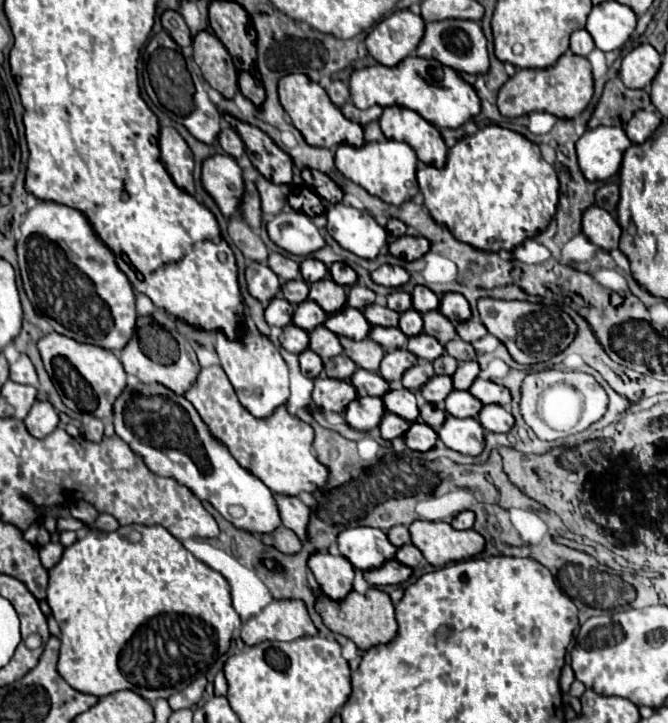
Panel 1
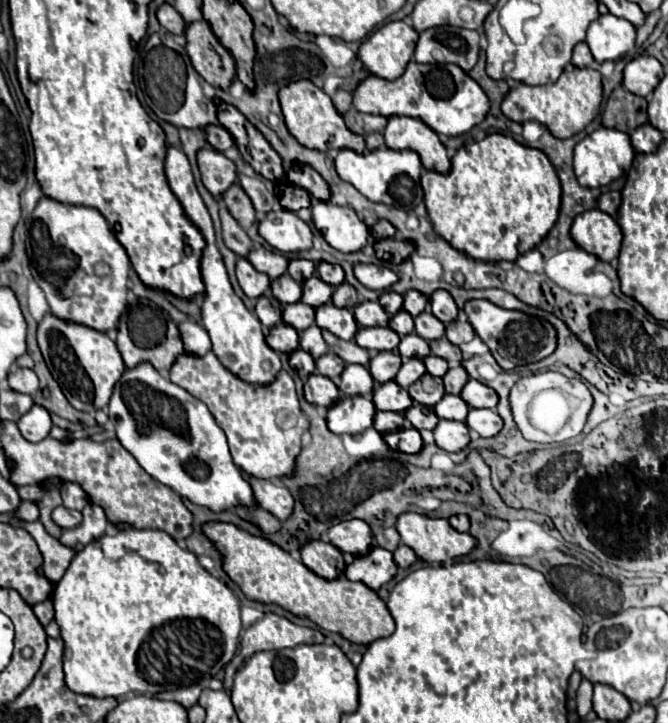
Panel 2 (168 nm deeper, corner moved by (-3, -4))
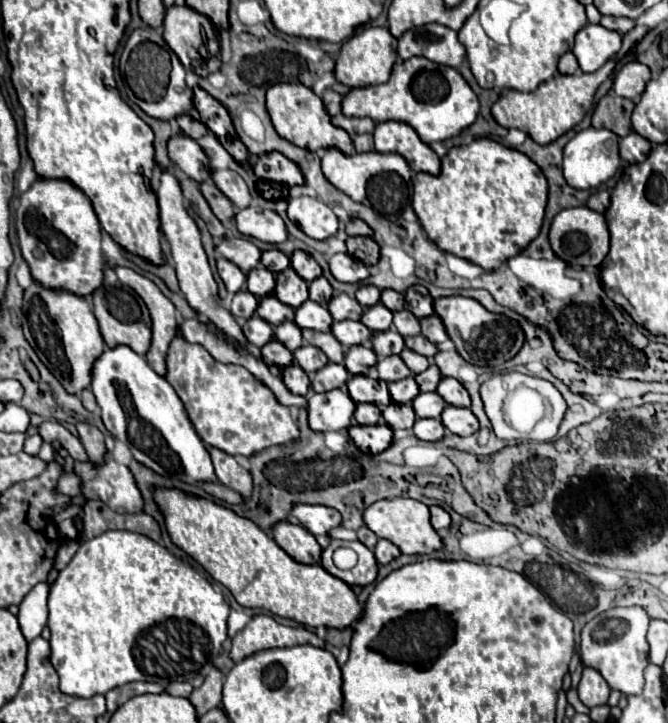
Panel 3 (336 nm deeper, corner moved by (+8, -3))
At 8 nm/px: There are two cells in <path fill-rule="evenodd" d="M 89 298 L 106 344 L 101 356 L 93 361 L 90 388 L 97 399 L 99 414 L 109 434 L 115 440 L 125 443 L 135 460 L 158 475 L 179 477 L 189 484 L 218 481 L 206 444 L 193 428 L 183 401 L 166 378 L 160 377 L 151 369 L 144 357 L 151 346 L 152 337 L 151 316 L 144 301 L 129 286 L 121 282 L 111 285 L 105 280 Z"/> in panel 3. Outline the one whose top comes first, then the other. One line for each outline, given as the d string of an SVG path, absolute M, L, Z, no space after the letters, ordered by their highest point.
M104 280L102 286L95 289L89 298L106 346L128 345L138 355L145 356L151 346L152 323L149 310L141 297L121 282L111 285Z
M128 345L106 346L101 356L93 361L90 388L97 399L105 428L115 440L125 443L131 449L132 456L139 463L158 475L179 477L189 484L218 481L206 444L193 428L183 401L166 378L160 377L151 369L144 356L135 353Z

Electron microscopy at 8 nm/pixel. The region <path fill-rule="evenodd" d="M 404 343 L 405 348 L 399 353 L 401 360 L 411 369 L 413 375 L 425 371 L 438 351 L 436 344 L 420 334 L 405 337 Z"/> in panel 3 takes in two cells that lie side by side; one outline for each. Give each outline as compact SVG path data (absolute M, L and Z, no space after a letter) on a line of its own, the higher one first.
M412 335L404 338L405 348L419 353L427 357L428 360L432 361L432 358L437 353L438 349L436 344L429 342L423 335Z
M403 348L403 351L399 353L399 357L411 369L413 375L425 371L431 362L427 357L419 355L419 353L415 353L415 351L407 348Z

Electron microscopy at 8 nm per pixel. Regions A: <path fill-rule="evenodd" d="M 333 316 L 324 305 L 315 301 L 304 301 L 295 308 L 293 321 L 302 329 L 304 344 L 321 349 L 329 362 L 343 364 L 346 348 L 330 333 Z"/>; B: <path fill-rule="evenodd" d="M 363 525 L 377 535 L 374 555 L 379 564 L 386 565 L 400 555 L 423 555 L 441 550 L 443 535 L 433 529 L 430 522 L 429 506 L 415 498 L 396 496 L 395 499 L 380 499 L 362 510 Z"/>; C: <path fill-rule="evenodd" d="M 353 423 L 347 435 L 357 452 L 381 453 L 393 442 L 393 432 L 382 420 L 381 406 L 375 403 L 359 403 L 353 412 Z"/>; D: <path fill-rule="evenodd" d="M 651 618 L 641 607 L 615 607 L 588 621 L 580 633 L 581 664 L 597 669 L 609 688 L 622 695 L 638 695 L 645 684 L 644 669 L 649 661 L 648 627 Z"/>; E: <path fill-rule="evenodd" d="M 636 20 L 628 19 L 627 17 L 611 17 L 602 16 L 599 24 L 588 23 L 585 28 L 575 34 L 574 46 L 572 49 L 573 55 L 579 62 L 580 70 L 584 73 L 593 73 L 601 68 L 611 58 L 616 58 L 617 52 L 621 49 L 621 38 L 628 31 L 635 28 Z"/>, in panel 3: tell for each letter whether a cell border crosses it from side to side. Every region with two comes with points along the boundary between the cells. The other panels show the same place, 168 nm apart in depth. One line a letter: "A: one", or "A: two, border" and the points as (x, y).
A: two, border (302, 330), (306, 327), (329, 332)
B: two, border (378, 538), (387, 538), (401, 554)
C: two, border (383, 421), (375, 424), (353, 423)
D: one
E: two, border (597, 24), (615, 30), (622, 35)

